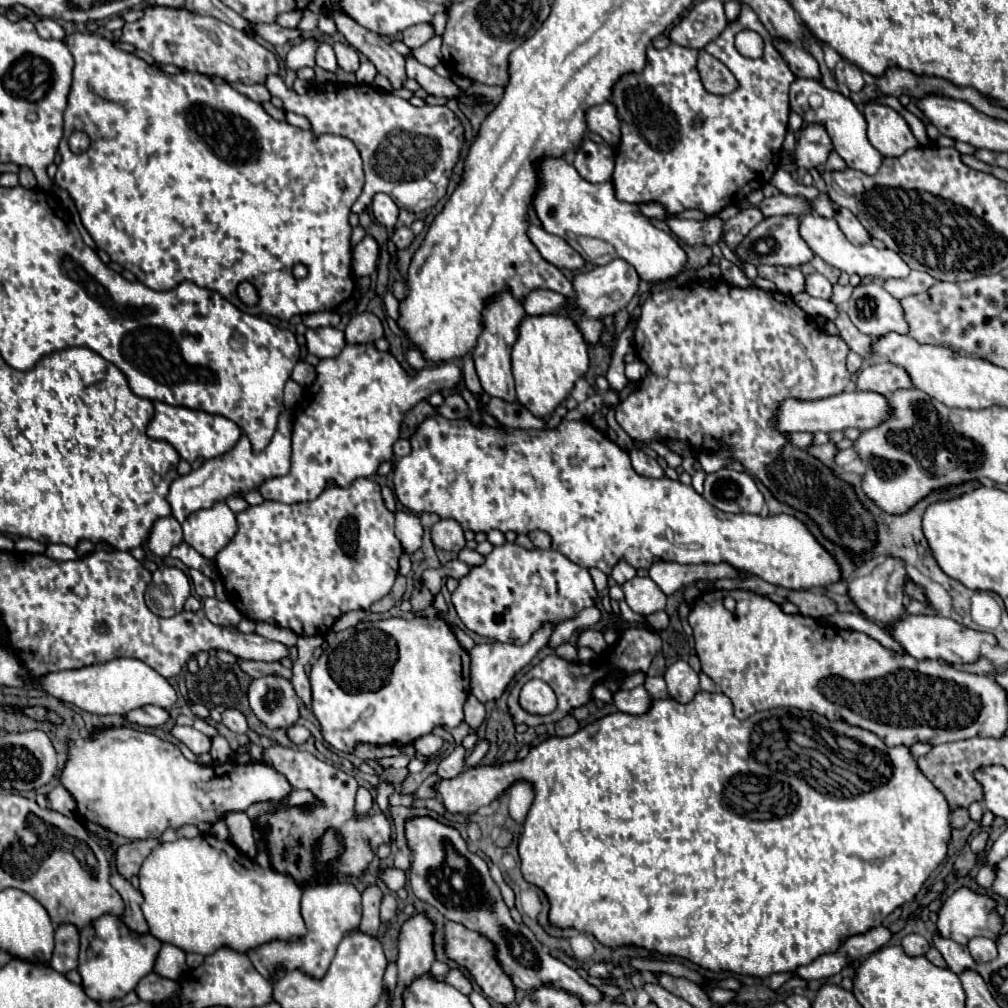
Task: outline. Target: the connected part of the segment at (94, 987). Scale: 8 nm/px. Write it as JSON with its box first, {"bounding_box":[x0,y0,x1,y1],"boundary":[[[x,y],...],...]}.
{"bounding_box":[78,915,160,1001],"boundary":[[[104,915],[80,931],[80,965],[78,973],[82,975],[82,987],[94,1001],[114,1001],[126,997],[136,983],[148,975],[154,967],[156,955],[160,951],[160,941],[148,935],[144,941],[136,941],[124,923],[114,915]]]}

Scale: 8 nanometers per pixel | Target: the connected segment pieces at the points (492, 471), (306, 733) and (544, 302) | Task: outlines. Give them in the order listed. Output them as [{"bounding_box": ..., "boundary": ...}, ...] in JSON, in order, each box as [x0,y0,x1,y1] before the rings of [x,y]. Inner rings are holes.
[{"bounding_box":[394,415,842,589],"boundary":[[[434,415],[434,417],[428,417],[418,427],[418,431],[412,435],[410,443],[412,443],[412,453],[402,457],[402,459],[398,459],[396,465],[394,465],[394,491],[396,491],[396,497],[400,499],[400,503],[406,509],[410,509],[414,513],[436,513],[442,519],[448,519],[448,517],[456,519],[456,521],[460,521],[460,525],[464,529],[470,529],[474,533],[480,533],[480,531],[488,533],[492,529],[498,529],[502,533],[506,533],[506,531],[530,533],[534,529],[540,529],[540,531],[544,531],[544,533],[548,533],[552,537],[552,549],[554,551],[566,555],[576,565],[598,567],[606,575],[610,575],[610,571],[612,571],[612,567],[616,565],[618,559],[626,559],[634,569],[640,569],[640,567],[648,569],[652,565],[654,557],[658,557],[662,561],[674,561],[674,563],[684,563],[684,565],[726,561],[726,563],[730,563],[732,567],[736,567],[736,569],[740,569],[744,573],[758,575],[764,581],[768,581],[772,585],[778,585],[778,587],[786,587],[786,589],[800,589],[800,587],[802,589],[812,589],[812,587],[826,589],[828,585],[838,583],[842,579],[842,571],[840,571],[840,565],[834,559],[834,555],[830,551],[826,551],[816,541],[816,537],[810,533],[806,523],[802,523],[794,515],[768,515],[768,517],[750,515],[750,513],[736,513],[736,515],[728,513],[726,515],[724,511],[720,511],[714,505],[710,505],[702,495],[698,495],[692,485],[684,485],[684,483],[672,481],[668,477],[662,477],[662,479],[640,477],[640,475],[636,475],[636,471],[630,465],[628,451],[624,451],[616,443],[612,443],[606,435],[596,431],[588,421],[564,421],[556,429],[550,429],[548,435],[546,435],[546,431],[534,431],[534,429],[512,431],[508,427],[500,427],[500,429],[494,429],[494,427],[488,427],[488,425],[474,427],[470,423],[470,419],[462,419],[460,425],[456,425],[456,421],[448,421],[442,415]]]},{"bounding_box":[287,725,311,745],"boundary":[[[300,725],[290,727],[287,734],[289,739],[296,745],[302,745],[311,736],[310,731]]]},{"bounding_box":[524,289,578,319],"boundary":[[[548,289],[532,291],[528,295],[526,303],[524,303],[524,311],[530,317],[534,317],[534,315],[548,315],[548,313],[556,313],[556,311],[568,311],[574,319],[578,317],[578,311],[572,311],[570,307],[566,307],[564,295],[558,295],[558,293],[548,291]]]}]

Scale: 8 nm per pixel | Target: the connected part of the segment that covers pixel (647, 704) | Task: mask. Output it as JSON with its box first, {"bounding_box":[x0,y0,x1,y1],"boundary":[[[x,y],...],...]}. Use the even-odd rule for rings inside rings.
{"bounding_box":[614,685,652,715],"boundary":[[[640,685],[640,687],[634,687],[630,691],[614,693],[614,705],[622,713],[628,713],[628,715],[644,715],[650,711],[652,699],[650,699],[648,691]]]}

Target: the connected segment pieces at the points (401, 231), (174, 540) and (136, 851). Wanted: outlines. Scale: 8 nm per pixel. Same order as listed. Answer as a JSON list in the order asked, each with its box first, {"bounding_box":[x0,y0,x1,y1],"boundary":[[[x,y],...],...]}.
[{"bounding_box":[392,227,414,249],"boundary":[[[398,227],[398,229],[394,231],[392,239],[394,239],[394,245],[396,245],[398,249],[406,249],[406,247],[414,241],[414,233],[412,233],[408,227]]]},{"bounding_box":[146,517,182,557],"boundary":[[[164,517],[164,519],[154,523],[152,535],[150,535],[150,541],[146,543],[146,547],[154,555],[166,557],[180,543],[182,543],[182,527],[180,527],[180,523],[174,517]]]},{"bounding_box":[116,839,160,881],"boundary":[[[148,839],[148,841],[130,841],[118,847],[116,849],[116,873],[130,881],[134,875],[138,875],[142,861],[148,857],[148,853],[156,845],[160,845],[158,839]]]}]

